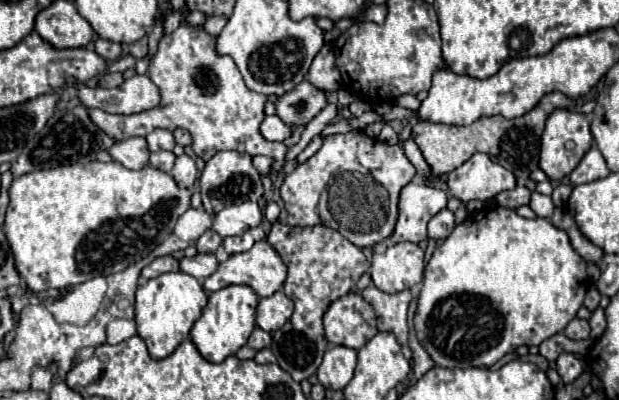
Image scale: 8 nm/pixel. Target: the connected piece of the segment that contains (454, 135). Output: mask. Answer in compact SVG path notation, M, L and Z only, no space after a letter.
M551 92L551 94L545 94L543 100L531 112L523 114L521 118L507 120L503 116L491 116L491 118L479 118L477 122L473 122L469 126L447 126L447 124L433 124L433 122L427 122L427 120L419 120L413 126L411 136L415 138L417 146L421 148L421 152L425 156L431 172L435 174L435 178L453 172L463 162L467 162L473 154L485 152L491 160L499 160L499 164L503 168L511 170L515 174L517 182L521 186L525 186L529 182L529 174L539 168L541 134L543 134L547 116L551 116L551 112L555 108L573 110L575 100L567 98L561 92Z

